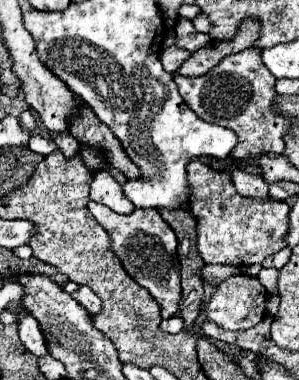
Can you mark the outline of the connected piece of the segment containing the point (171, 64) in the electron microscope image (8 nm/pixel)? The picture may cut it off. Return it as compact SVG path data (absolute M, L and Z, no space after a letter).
M171 46L171 48L165 48L163 52L161 52L161 64L163 64L163 68L167 70L167 72L171 72L171 74L175 74L177 70L179 70L179 66L187 60L191 56L191 52L189 50L183 50L183 48L177 48L177 46Z

